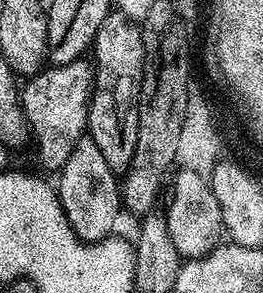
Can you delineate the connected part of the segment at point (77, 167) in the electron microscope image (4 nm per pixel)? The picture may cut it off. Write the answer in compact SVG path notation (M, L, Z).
M83 136L76 148L72 148L72 156L68 156L57 178L58 199L62 201L74 235L89 244L111 237L113 230L110 229L118 222L118 210L123 209L120 178L116 171L108 168L108 160L104 160L100 148L96 148L89 136Z

